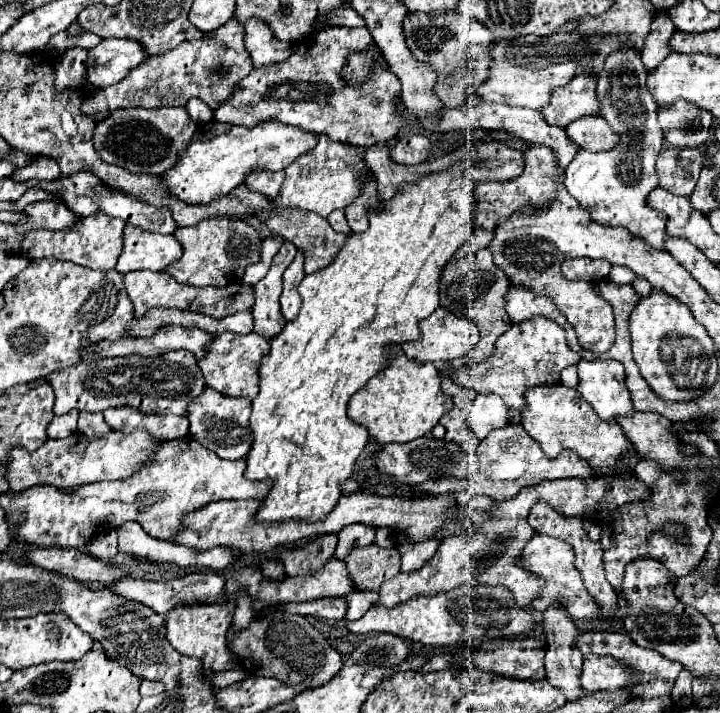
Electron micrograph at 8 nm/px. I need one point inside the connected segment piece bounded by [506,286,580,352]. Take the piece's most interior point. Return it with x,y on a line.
521,306

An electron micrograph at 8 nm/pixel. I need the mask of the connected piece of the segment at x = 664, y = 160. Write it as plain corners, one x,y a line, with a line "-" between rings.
666,148
656,160
660,188
674,196
690,196
702,168
700,148

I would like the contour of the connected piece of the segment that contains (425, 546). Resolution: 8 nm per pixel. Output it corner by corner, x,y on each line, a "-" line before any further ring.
394,530
394,546
402,558
402,572
422,568
434,556
434,552
438,550
438,546
442,542
442,540
434,540
434,538
414,542
414,540
406,538
404,534
406,532

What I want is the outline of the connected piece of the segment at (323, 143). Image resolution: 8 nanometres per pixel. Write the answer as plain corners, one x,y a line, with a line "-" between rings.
320,134
316,148
306,156
298,156
298,160
294,160
294,164
286,168
286,180
274,204
280,208
300,208
316,212
322,218
326,218
332,210
344,210
358,198
366,178
372,176
370,168
366,166
364,154
366,148
362,146
334,142
326,134

